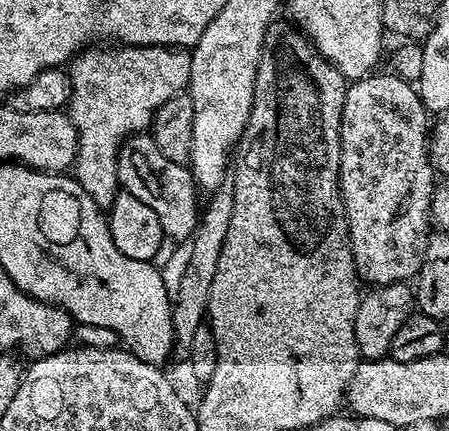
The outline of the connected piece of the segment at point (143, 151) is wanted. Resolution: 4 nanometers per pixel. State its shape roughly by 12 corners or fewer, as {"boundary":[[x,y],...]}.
{"boundary":[[146,132],[123,142],[122,192],[157,214],[164,238],[195,234],[200,194],[190,168]]}

